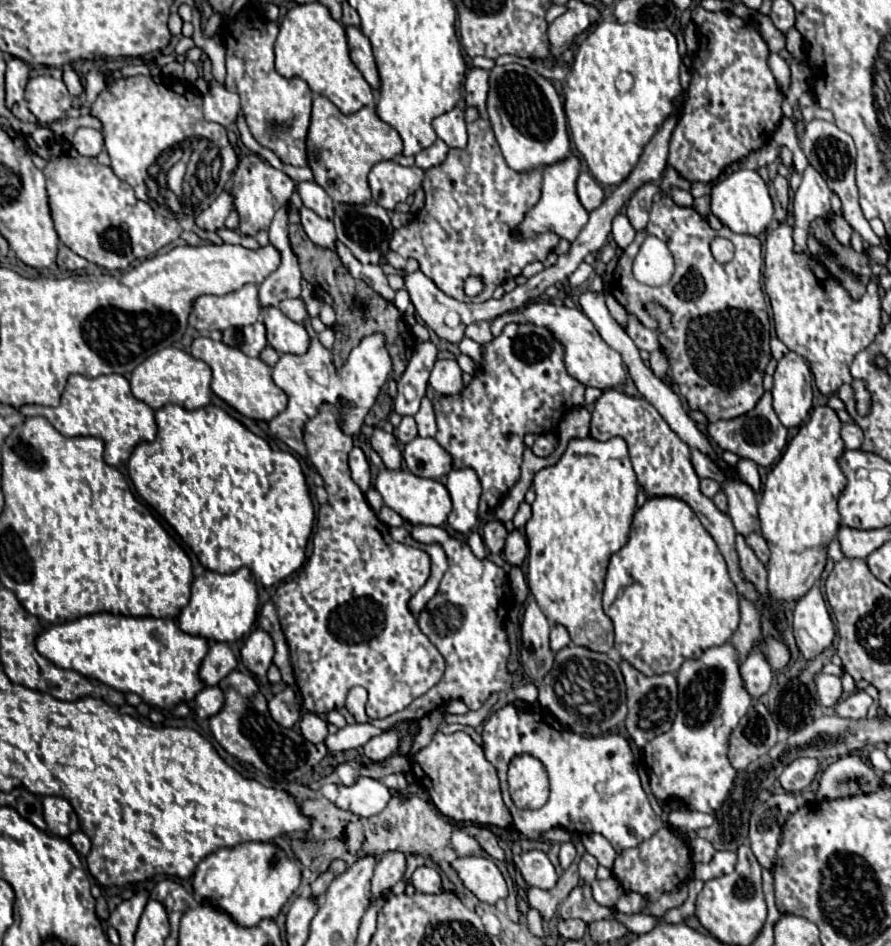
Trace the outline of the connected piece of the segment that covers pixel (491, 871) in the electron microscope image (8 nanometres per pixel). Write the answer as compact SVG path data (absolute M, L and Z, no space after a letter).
M456 857L452 869L458 873L464 887L484 903L496 903L508 893L502 873L494 861L486 857Z

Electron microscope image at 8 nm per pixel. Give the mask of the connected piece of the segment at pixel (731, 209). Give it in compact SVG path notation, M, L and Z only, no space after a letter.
M748 169L734 171L732 175L724 177L718 185L712 187L710 197L712 197L712 203L710 203L712 213L722 221L722 225L726 225L734 233L760 235L762 231L766 231L766 227L772 221L774 205L764 179L756 171L748 171Z

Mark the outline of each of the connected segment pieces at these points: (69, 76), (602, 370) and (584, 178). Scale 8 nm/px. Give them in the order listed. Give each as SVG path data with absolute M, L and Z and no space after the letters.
M67 68L64 70L63 81L72 96L78 97L84 92L82 82L72 68Z
M546 301L530 302L526 305L526 309L518 309L518 311L508 312L496 317L490 323L492 335L496 337L500 331L508 323L526 324L531 323L538 327L546 327L554 339L558 339L558 343L562 343L564 347L564 363L566 363L566 371L570 377L574 377L576 381L580 381L584 387L598 387L598 389L610 389L616 385L622 385L626 379L626 369L622 363L622 357L604 343L604 339L598 335L596 327L592 325L592 321L578 309L570 309L566 305L552 305Z
M580 173L576 191L578 191L578 199L586 211L594 211L604 201L604 189L596 183L596 179L590 173Z

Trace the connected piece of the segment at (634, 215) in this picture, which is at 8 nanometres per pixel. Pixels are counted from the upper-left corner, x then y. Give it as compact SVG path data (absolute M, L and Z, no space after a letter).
M644 183L632 199L626 203L626 215L636 231L642 231L648 223L648 211L652 207L652 199L658 193L658 185L654 183Z

